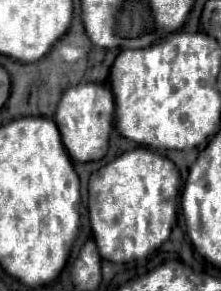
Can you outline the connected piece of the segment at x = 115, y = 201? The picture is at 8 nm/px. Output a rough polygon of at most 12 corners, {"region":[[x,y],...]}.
{"region":[[136,147],[90,177],[102,259],[154,253],[176,224],[180,175]]}

